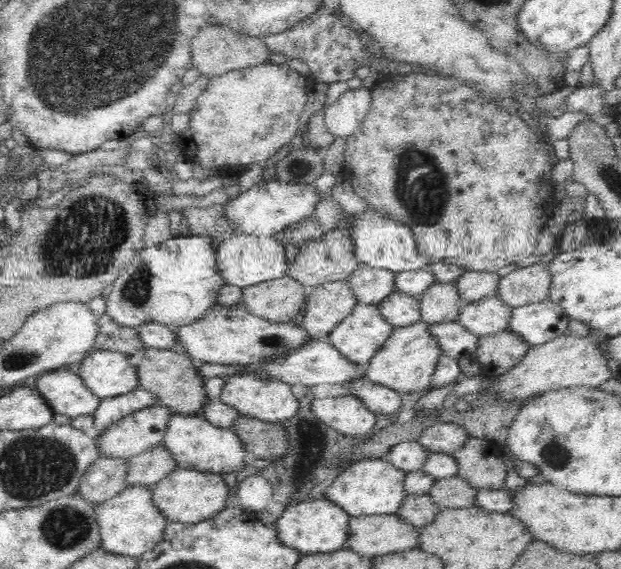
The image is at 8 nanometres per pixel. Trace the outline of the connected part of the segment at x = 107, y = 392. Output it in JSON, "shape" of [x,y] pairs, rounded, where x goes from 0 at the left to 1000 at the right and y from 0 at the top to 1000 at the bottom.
{"shape":[[[195,615],[151,617],[126,634],[130,638],[127,661],[151,691],[164,699],[201,692],[224,680],[222,640],[216,641],[209,634],[208,622],[196,620]]]}

